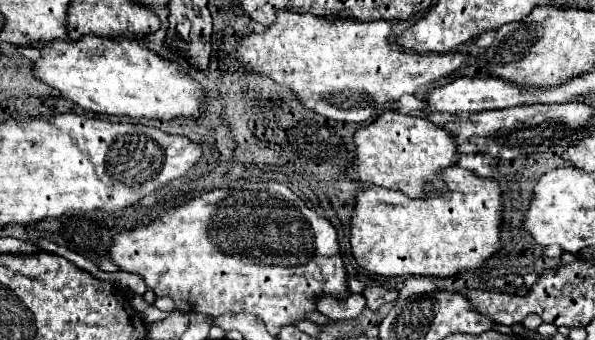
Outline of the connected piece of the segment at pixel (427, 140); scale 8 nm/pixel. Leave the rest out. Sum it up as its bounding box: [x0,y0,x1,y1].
[345,111,457,197]

